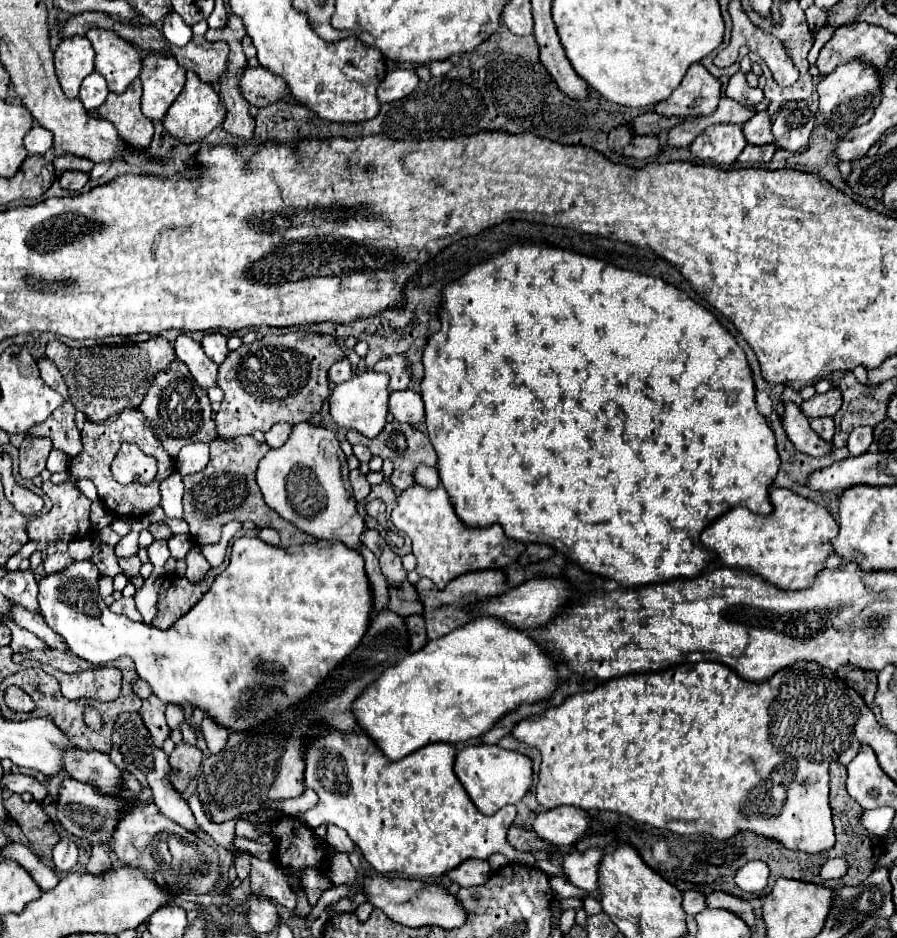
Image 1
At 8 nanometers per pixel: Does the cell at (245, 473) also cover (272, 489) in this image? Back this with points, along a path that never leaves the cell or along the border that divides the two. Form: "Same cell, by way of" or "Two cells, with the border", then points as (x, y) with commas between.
Two cells, with the border (271, 447), (270, 451), (258, 464), (256, 480), (266, 504), (272, 510), (278, 512), (284, 520), (288, 520), (292, 524)

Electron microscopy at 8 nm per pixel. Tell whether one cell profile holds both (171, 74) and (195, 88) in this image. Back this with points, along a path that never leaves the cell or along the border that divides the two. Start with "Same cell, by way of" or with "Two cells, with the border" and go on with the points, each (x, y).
Two cells, with the border (162, 122), (170, 106), (177, 100), (180, 92), (184, 89), (187, 71)

